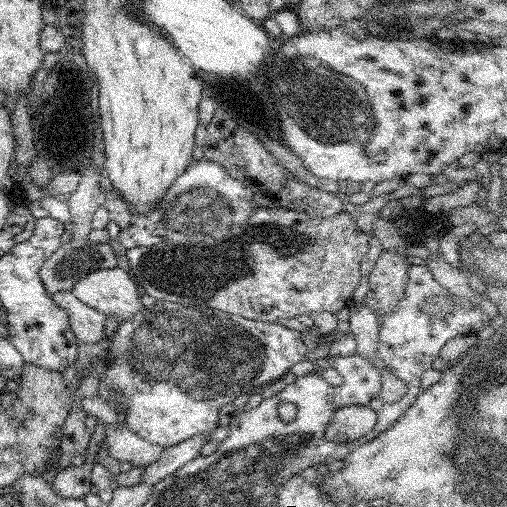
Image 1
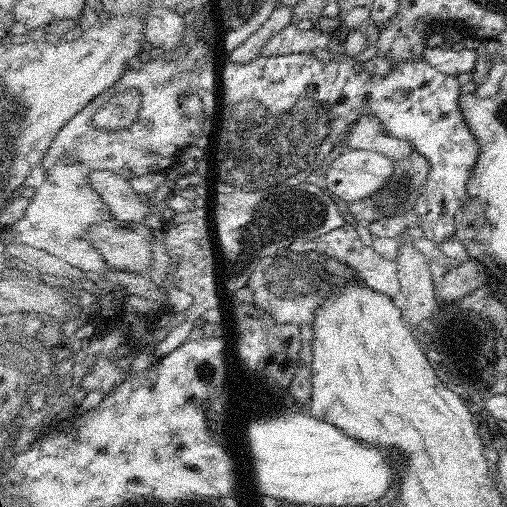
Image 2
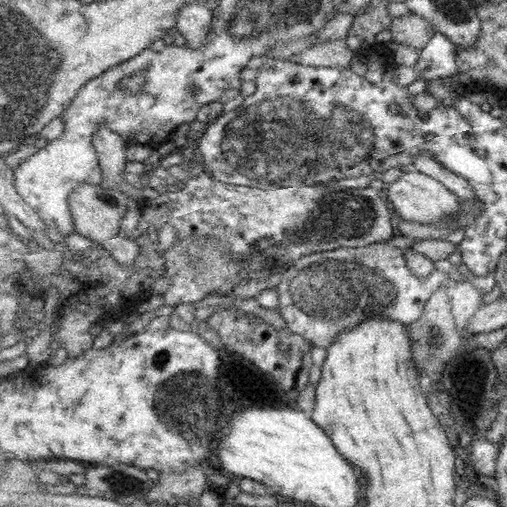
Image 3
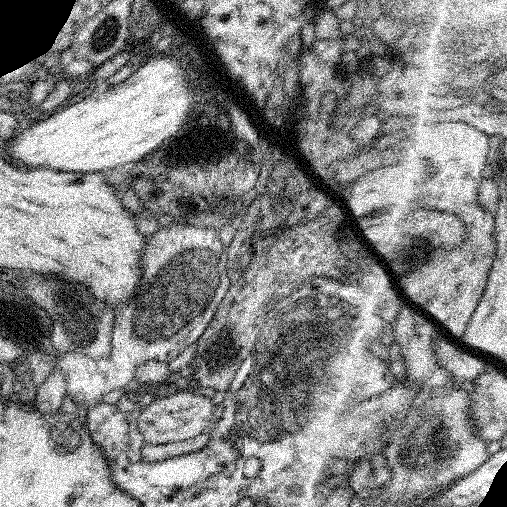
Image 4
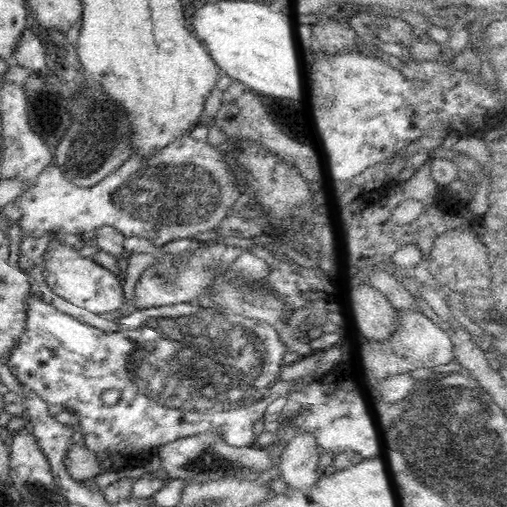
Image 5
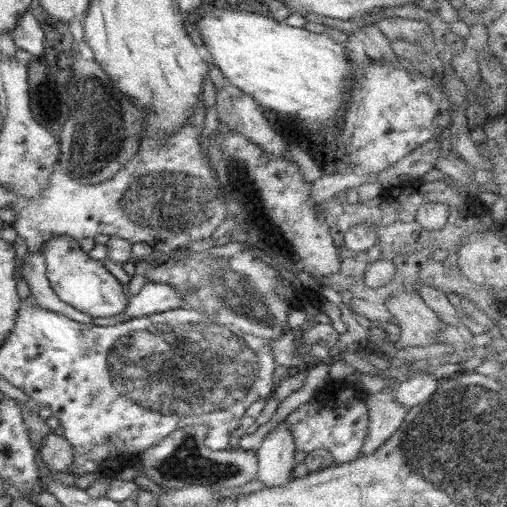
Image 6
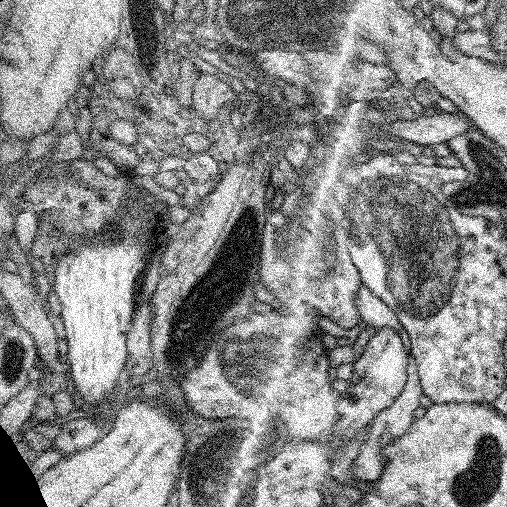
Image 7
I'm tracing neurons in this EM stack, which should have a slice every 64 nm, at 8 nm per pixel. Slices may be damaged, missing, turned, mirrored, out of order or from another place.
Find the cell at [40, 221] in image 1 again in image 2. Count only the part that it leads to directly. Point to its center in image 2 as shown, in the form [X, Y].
[274, 122]

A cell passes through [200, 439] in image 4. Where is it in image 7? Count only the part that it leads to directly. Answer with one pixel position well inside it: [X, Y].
[391, 423]

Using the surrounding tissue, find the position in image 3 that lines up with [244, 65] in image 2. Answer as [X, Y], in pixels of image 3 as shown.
[288, 68]

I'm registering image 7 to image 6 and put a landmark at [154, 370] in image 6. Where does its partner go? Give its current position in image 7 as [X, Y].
[421, 265]

